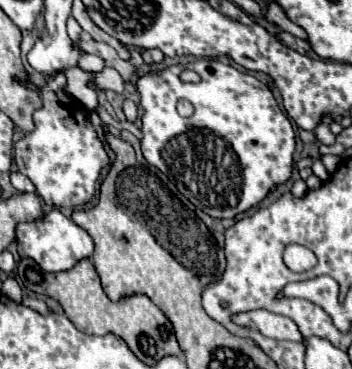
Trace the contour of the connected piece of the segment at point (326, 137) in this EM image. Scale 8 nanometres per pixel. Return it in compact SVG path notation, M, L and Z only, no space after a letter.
M324 115L322 121L320 121L320 123L316 125L316 129L314 129L316 139L318 139L320 143L324 143L324 145L334 145L334 141L336 141L334 133L330 131L330 123L332 123L332 119L334 119L334 115Z

